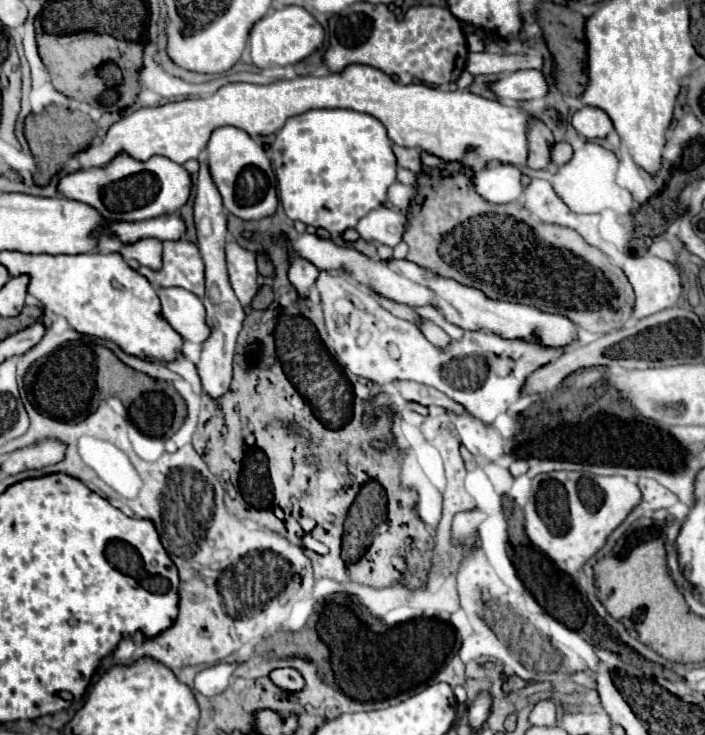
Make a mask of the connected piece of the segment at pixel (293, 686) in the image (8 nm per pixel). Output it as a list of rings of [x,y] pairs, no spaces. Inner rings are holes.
[[[276,669],[270,673],[270,679],[274,681],[274,685],[278,685],[280,689],[286,689],[288,693],[298,693],[304,689],[304,679],[296,669]]]

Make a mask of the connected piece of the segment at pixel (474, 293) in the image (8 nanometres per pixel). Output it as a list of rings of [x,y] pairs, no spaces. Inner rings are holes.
[[[304,233],[300,239],[292,241],[292,249],[296,251],[296,255],[312,261],[318,269],[346,269],[350,271],[350,275],[360,281],[366,287],[372,287],[376,293],[394,299],[398,303],[404,305],[432,305],[436,309],[440,309],[446,319],[462,329],[488,329],[492,333],[498,333],[502,337],[526,337],[530,339],[532,333],[538,333],[544,345],[570,345],[572,341],[576,341],[576,327],[574,323],[570,323],[570,319],[562,317],[562,315],[550,315],[550,313],[540,313],[534,307],[522,305],[522,303],[504,303],[504,301],[492,301],[488,299],[482,291],[472,289],[472,287],[464,287],[452,279],[444,279],[434,275],[432,271],[426,271],[410,261],[372,261],[366,255],[348,249],[348,247],[338,247],[332,241],[320,239],[318,235],[308,235]]]

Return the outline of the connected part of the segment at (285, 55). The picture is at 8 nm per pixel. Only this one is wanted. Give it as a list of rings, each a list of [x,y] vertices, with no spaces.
[[[290,5],[280,11],[270,11],[260,21],[254,23],[250,31],[250,57],[252,63],[260,69],[270,65],[292,65],[302,59],[306,59],[310,53],[314,53],[318,47],[322,47],[324,41],[324,29],[316,23],[316,19],[302,7]]]

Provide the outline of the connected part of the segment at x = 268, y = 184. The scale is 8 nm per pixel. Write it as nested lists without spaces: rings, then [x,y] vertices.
[[[218,127],[208,141],[208,165],[212,179],[224,199],[224,207],[242,219],[262,219],[276,211],[276,175],[266,151],[238,127]]]

